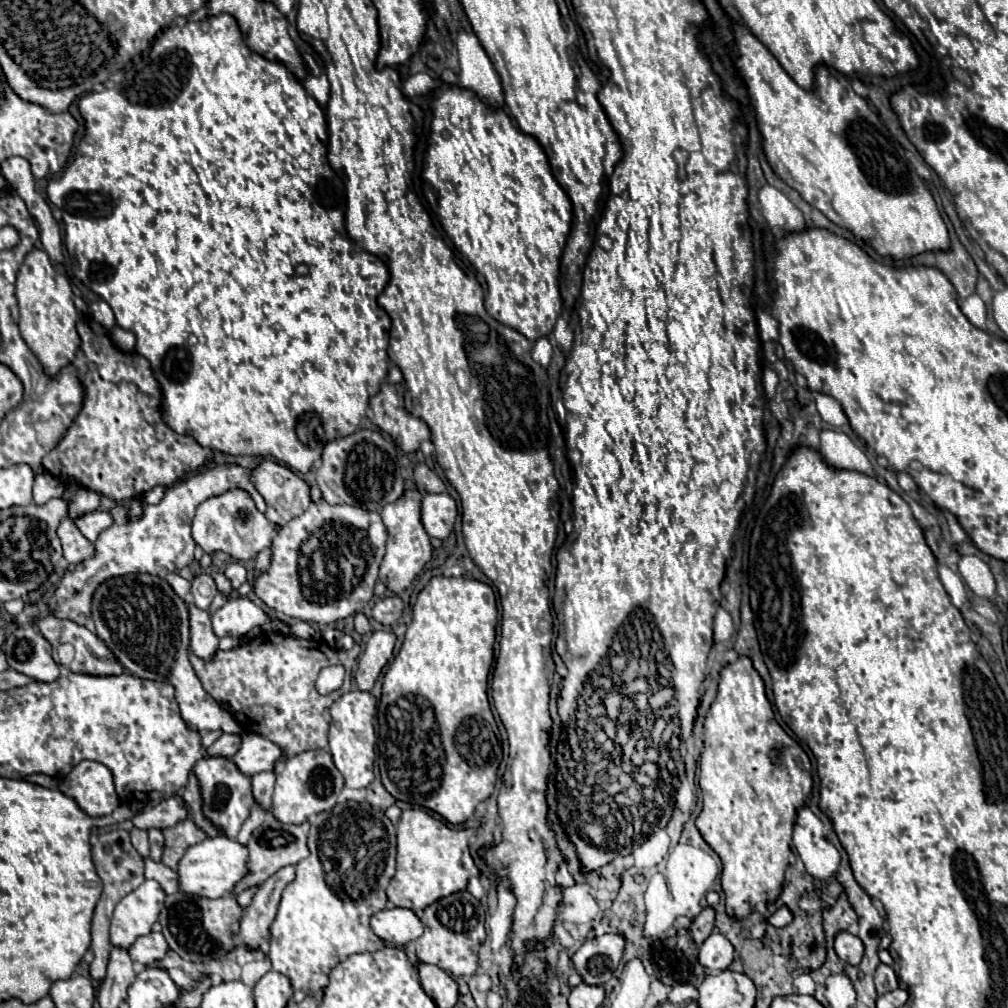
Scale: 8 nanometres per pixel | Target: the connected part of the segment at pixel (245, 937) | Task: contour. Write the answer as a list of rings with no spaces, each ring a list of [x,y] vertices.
[[[284,867],[272,877],[268,877],[252,897],[240,919],[240,941],[246,949],[260,949],[264,941],[270,939],[270,925],[276,917],[278,903],[284,887],[294,879],[294,867]]]

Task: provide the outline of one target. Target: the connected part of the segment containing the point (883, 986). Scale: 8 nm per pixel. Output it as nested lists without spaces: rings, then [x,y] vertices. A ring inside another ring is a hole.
[[[880,963],[878,969],[876,969],[876,973],[874,973],[874,983],[876,983],[878,995],[884,995],[884,993],[894,991],[898,987],[898,977],[896,977],[896,973],[894,973],[892,967]]]

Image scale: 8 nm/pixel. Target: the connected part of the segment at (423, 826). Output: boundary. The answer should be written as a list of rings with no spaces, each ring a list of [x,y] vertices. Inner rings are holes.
[[[406,809],[398,821],[398,867],[386,889],[388,899],[396,907],[406,907],[418,913],[432,901],[466,889],[468,879],[480,873],[468,845],[474,833],[476,829],[452,829],[424,809]]]

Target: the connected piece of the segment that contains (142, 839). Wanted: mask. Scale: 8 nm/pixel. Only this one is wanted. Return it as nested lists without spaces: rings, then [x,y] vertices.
[[[136,827],[130,831],[130,839],[132,839],[132,845],[134,849],[142,855],[142,857],[148,857],[150,855],[150,849],[148,849],[148,835],[146,833],[140,833]]]

